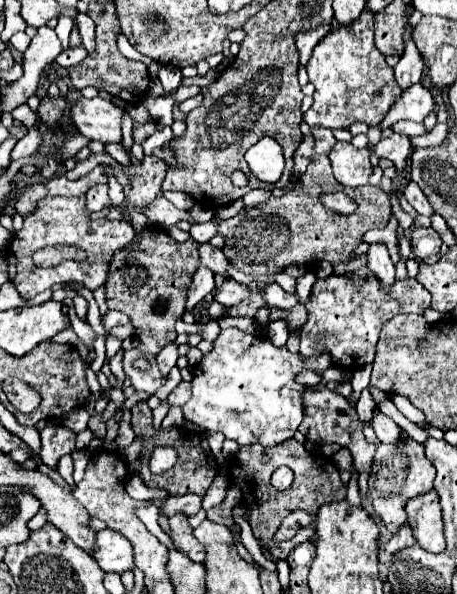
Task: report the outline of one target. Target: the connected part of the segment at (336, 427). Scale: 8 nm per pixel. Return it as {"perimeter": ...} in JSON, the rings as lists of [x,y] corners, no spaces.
{"perimeter":[[[307,388],[303,392],[303,406],[305,406],[305,418],[299,426],[301,434],[305,434],[305,438],[309,442],[315,442],[315,444],[337,444],[341,448],[345,448],[349,444],[349,436],[353,430],[363,430],[365,424],[359,420],[357,416],[357,410],[355,406],[349,402],[349,398],[329,390],[329,388],[321,388],[321,390],[313,390],[313,388]]]}

